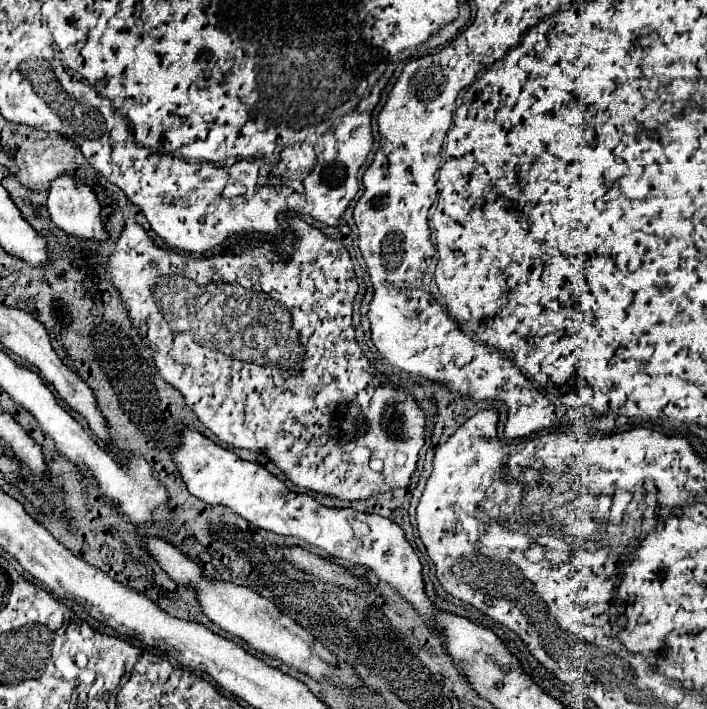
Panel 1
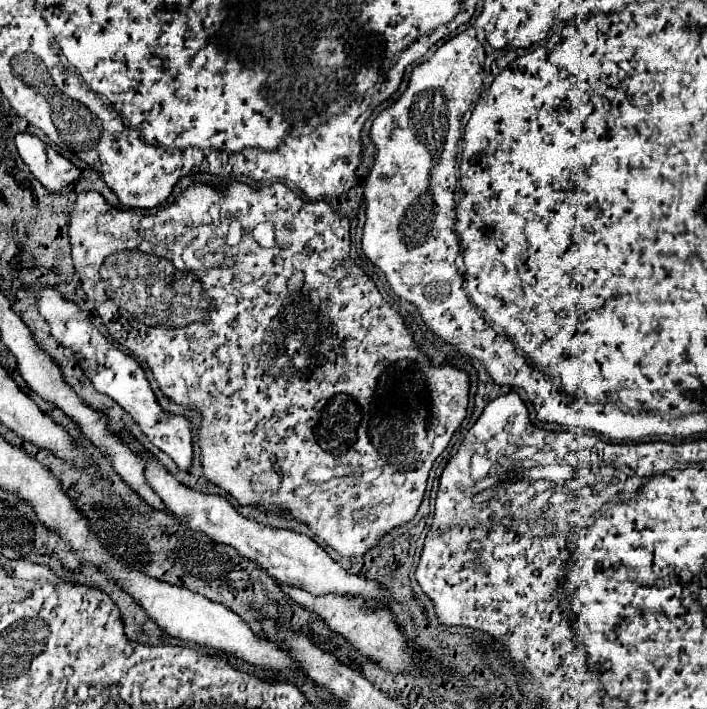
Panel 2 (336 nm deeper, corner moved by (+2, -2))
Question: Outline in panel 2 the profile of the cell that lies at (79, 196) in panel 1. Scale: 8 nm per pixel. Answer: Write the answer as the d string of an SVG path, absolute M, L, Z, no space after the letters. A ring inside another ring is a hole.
M27 131L17 133L15 145L17 145L19 157L25 161L29 171L49 191L61 191L63 187L77 181L81 171L71 161L61 157L55 149L45 145L39 137L35 137Z

